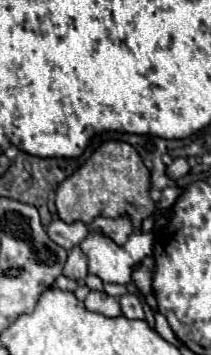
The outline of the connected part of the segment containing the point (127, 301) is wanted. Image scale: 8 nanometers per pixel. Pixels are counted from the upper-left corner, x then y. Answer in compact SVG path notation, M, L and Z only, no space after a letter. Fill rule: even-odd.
M125 294L119 298L119 304L121 304L121 312L127 316L127 318L145 318L143 314L143 308L141 308L141 302L135 294Z

